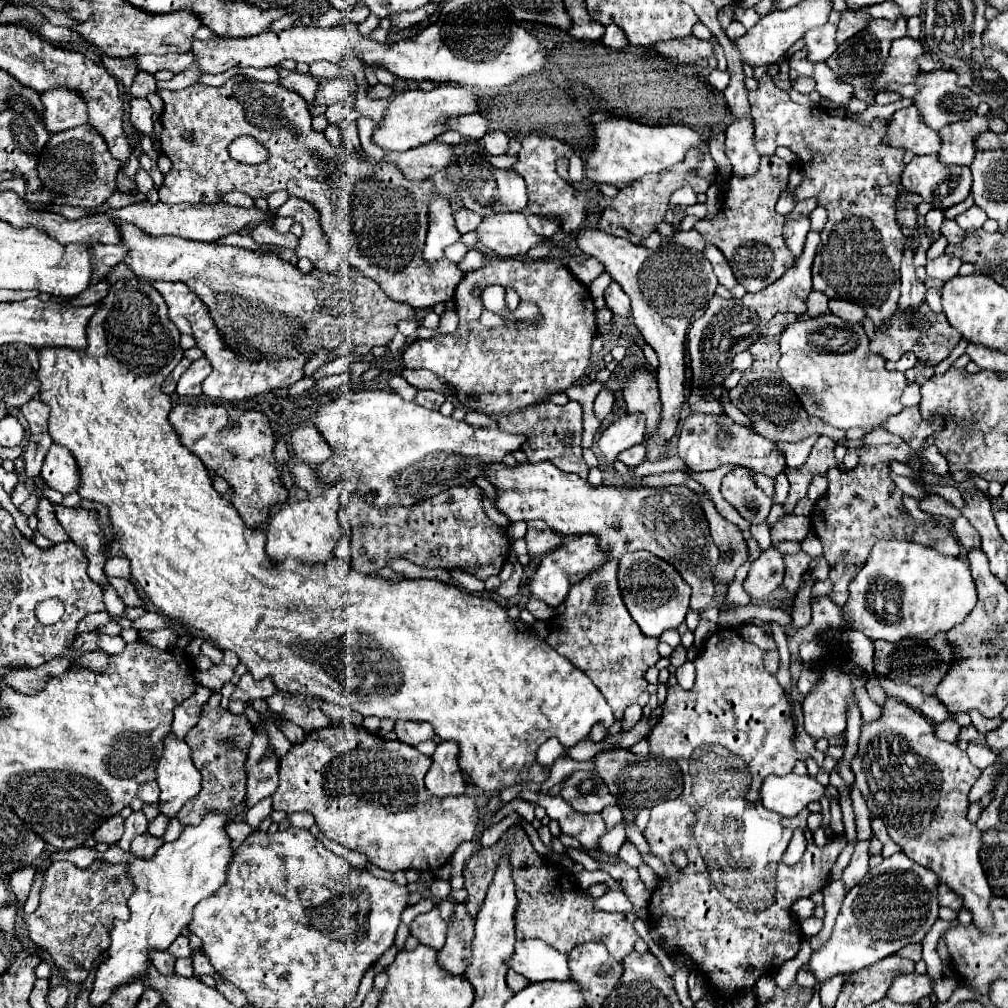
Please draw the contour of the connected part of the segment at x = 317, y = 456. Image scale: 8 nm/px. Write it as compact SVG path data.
M297 427L291 431L291 449L295 457L307 465L319 465L329 459L331 447L315 427Z

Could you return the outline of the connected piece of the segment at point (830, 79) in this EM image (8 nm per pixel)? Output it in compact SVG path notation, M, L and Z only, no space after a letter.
M815 63L815 81L817 81L817 91L831 99L837 107L847 107L849 101L855 97L855 89L849 87L849 83L841 81L829 67L827 63Z

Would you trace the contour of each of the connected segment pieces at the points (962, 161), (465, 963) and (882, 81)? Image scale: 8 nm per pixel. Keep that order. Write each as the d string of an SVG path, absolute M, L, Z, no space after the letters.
M973 115L965 121L949 123L939 129L941 151L937 153L941 163L947 165L967 165L975 155L975 137L977 133L987 131L987 115Z
M443 899L437 905L443 921L447 923L447 941L437 953L441 967L449 973L463 975L471 963L471 943L475 937L475 923L467 917L463 903Z
M901 37L897 41L893 41L889 57L881 69L881 75L877 75L875 83L869 85L869 89L873 91L885 91L889 83L913 83L915 75L917 75L917 63L915 59L923 53L923 45L921 41L909 39L909 37Z

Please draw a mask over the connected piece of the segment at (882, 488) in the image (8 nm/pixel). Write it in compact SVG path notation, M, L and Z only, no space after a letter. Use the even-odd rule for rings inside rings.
M877 427L863 441L865 447L861 447L859 465L851 471L841 471L837 467L829 469L827 493L815 503L811 511L813 531L821 539L823 555L831 565L829 579L833 583L833 589L829 597L839 607L845 605L849 597L847 587L853 581L853 577L859 573L859 569L865 565L871 547L881 539L905 539L905 541L923 543L927 547L933 547L941 555L951 555L951 557L957 557L961 553L961 545L945 525L937 521L915 521L911 515L905 515L899 509L903 493L889 479L889 471L891 471L889 459L899 459L899 461L907 459L911 447L905 441L901 441L897 435L887 433L883 427Z

